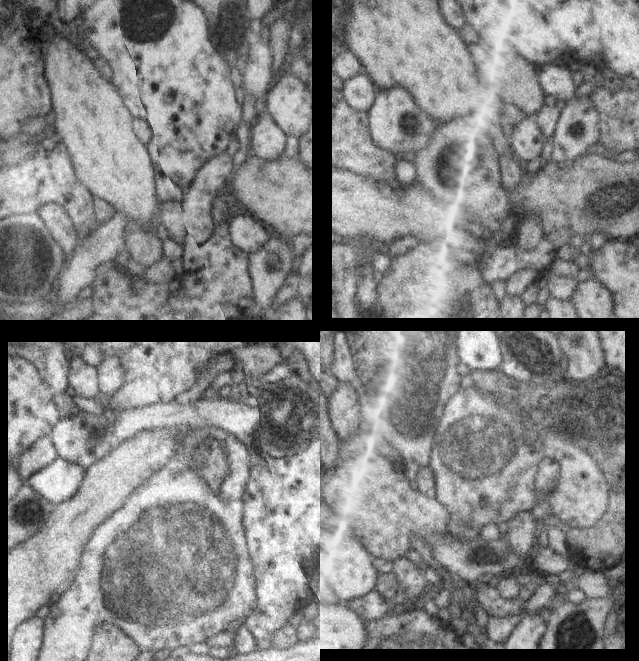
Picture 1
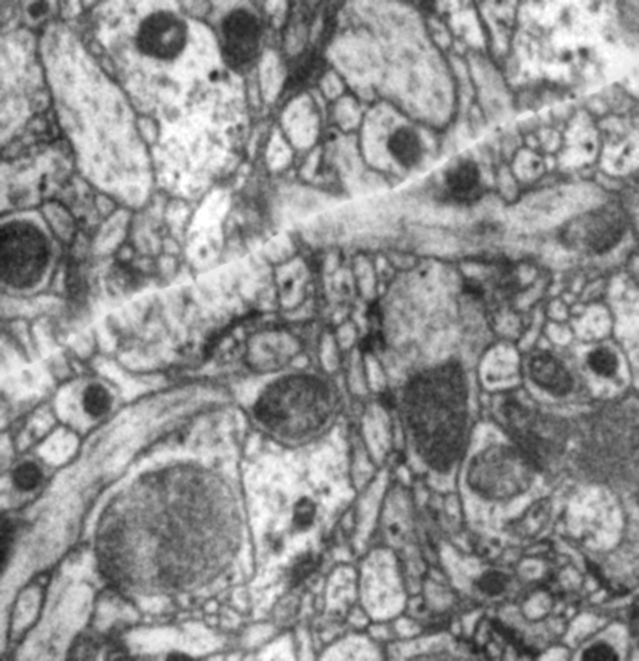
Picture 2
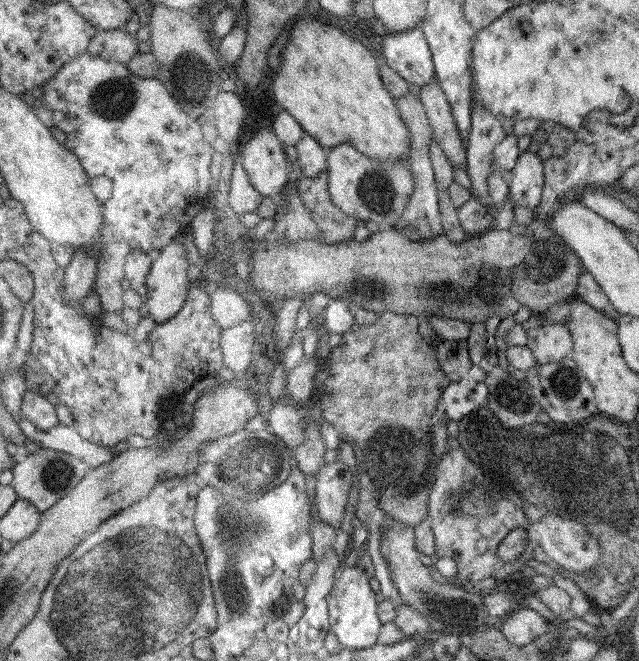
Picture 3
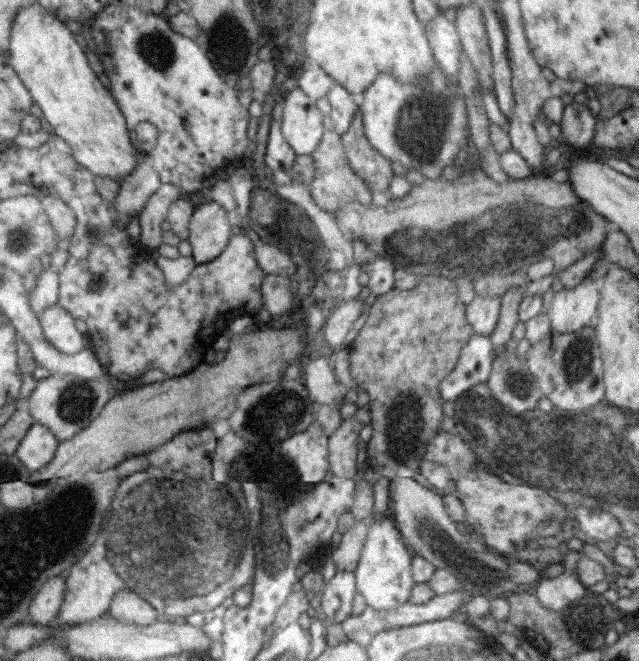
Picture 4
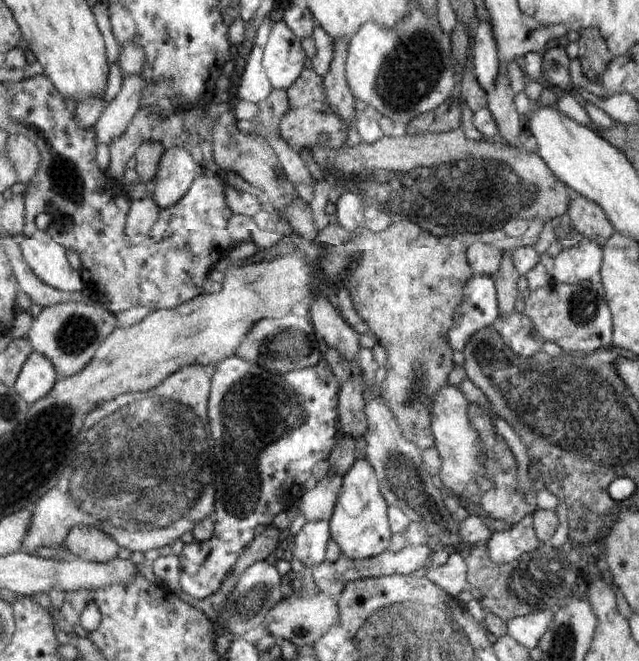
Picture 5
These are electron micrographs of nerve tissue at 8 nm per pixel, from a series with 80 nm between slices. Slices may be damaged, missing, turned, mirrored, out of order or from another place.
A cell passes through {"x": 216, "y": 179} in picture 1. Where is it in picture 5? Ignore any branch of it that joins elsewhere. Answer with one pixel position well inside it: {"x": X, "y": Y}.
{"x": 174, "y": 178}

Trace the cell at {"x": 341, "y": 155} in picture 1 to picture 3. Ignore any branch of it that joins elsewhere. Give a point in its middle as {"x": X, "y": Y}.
{"x": 338, "y": 227}

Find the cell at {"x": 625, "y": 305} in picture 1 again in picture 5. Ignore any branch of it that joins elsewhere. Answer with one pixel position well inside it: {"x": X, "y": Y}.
{"x": 638, "y": 316}

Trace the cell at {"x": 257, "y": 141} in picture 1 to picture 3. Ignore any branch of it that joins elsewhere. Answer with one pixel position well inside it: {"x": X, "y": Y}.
{"x": 245, "y": 199}

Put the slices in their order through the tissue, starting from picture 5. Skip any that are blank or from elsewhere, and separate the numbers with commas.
5, 4, 3, 2, 1

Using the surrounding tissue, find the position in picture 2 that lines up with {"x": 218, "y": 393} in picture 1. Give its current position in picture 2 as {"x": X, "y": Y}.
{"x": 216, "y": 361}

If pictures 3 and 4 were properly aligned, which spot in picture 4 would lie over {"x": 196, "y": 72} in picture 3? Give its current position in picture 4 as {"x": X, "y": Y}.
{"x": 231, "y": 43}

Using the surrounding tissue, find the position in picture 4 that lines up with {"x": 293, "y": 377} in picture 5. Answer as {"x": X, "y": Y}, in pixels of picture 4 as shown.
{"x": 289, "y": 440}

